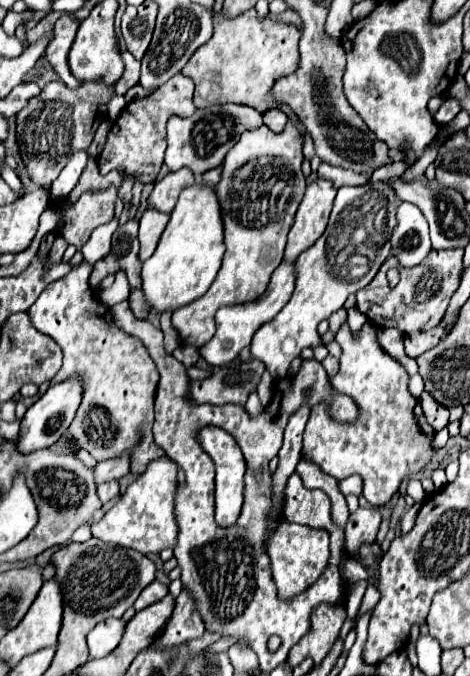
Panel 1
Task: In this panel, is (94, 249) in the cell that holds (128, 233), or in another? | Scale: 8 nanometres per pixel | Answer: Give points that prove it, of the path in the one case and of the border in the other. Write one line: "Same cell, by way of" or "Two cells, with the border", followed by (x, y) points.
Two cells, with the border (93, 264), (112, 253), (112, 235), (114, 235), (120, 225)

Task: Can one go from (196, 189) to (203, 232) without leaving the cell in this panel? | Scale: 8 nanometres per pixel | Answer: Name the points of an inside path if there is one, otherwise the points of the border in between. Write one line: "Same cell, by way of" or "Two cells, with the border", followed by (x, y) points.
Same cell, by way of (197, 211)

